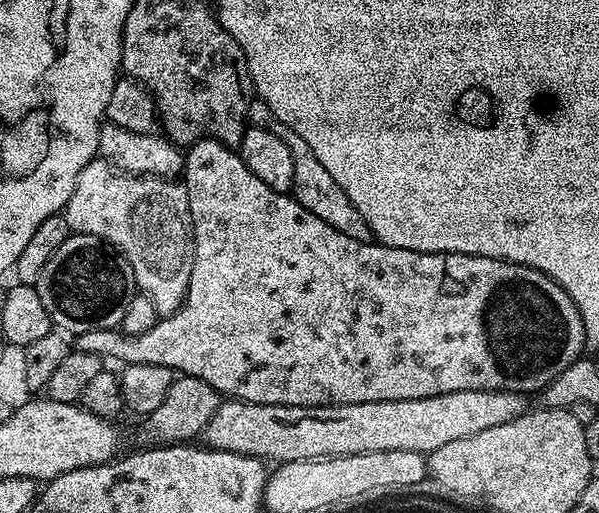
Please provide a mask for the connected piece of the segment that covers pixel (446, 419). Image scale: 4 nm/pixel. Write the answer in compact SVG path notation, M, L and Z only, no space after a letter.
M504 390L445 392L441 396L429 396L421 400L381 400L344 406L262 406L252 402L223 400L207 424L205 442L212 450L237 452L264 460L272 458L275 464L314 462L317 458L336 458L365 452L417 452L430 456L437 448L453 440L466 440L469 436L477 436L477 432L485 432L485 428L497 428L497 424L509 424L517 420L528 413L527 402L524 395Z

